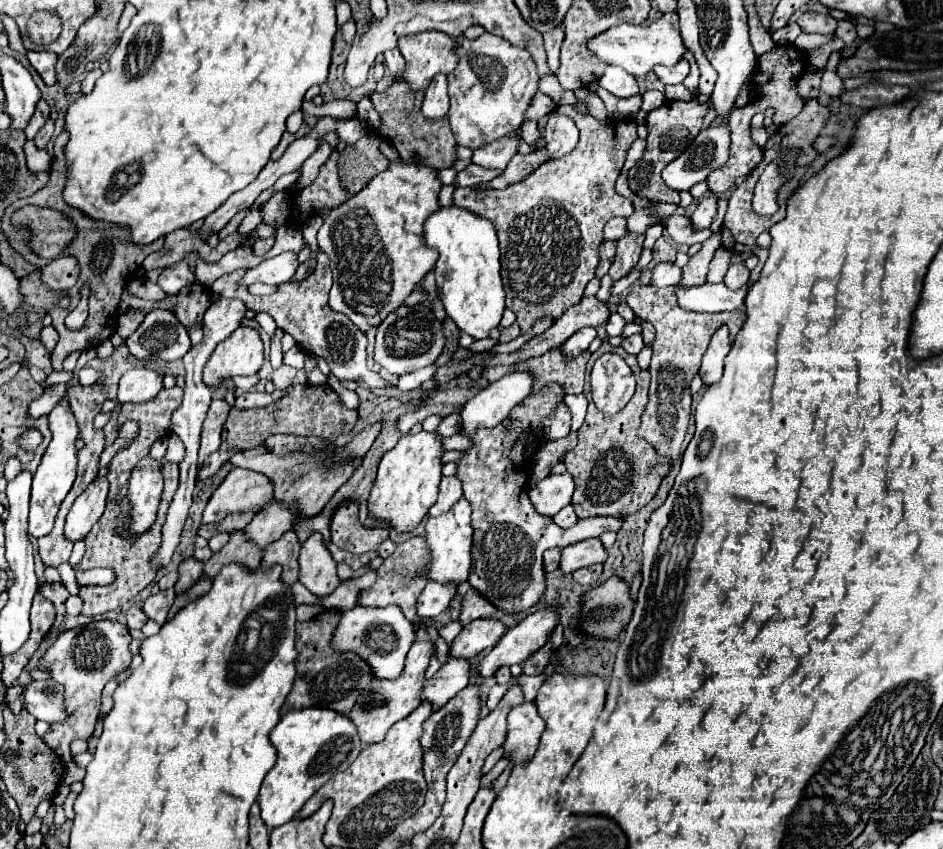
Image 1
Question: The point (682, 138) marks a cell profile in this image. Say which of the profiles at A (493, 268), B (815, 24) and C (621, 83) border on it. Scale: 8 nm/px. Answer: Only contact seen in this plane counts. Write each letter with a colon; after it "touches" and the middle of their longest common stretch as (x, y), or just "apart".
A: apart
B: apart
C: apart

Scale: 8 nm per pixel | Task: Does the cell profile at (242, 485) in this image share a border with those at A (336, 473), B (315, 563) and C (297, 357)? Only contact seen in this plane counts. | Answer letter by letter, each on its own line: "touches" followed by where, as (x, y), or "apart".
A: touches (261, 474)
B: apart
C: apart

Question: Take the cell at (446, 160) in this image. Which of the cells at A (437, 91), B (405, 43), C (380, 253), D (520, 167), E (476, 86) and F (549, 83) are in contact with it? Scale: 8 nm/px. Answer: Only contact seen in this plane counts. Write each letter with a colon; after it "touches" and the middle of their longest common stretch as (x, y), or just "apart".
A: touches (424, 114)
B: touches (411, 86)
C: touches (422, 161)
D: apart
E: touches (451, 130)
F: apart

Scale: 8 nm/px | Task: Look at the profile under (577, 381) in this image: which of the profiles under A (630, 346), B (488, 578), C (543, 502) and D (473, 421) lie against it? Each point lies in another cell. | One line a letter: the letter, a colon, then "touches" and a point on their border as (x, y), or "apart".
A: apart
B: touches (553, 381)
C: apart
D: touches (532, 373)

